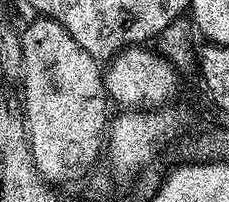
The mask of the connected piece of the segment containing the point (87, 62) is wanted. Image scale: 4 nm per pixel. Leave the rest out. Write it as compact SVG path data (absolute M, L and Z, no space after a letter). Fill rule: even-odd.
M36 17L35 22L31 23L24 31L20 33L21 37L21 49L23 50L23 58L25 59L21 63L21 71L23 73L23 81L25 80L25 110L23 109L23 119L25 121L25 129L28 132L28 141L30 144L30 150L34 156L35 166L38 168L42 179L52 182L57 186L64 186L68 180L77 180L93 163L97 160L97 155L102 155L103 141L107 136L107 125L111 120L111 111L109 112L109 106L111 107L111 100L106 95L105 91L105 77L103 75L102 65L91 56L87 54L87 51L83 50L82 46L79 46L78 42L75 42L75 38L71 38L71 34L67 33L67 30L55 22L54 19L49 17Z

